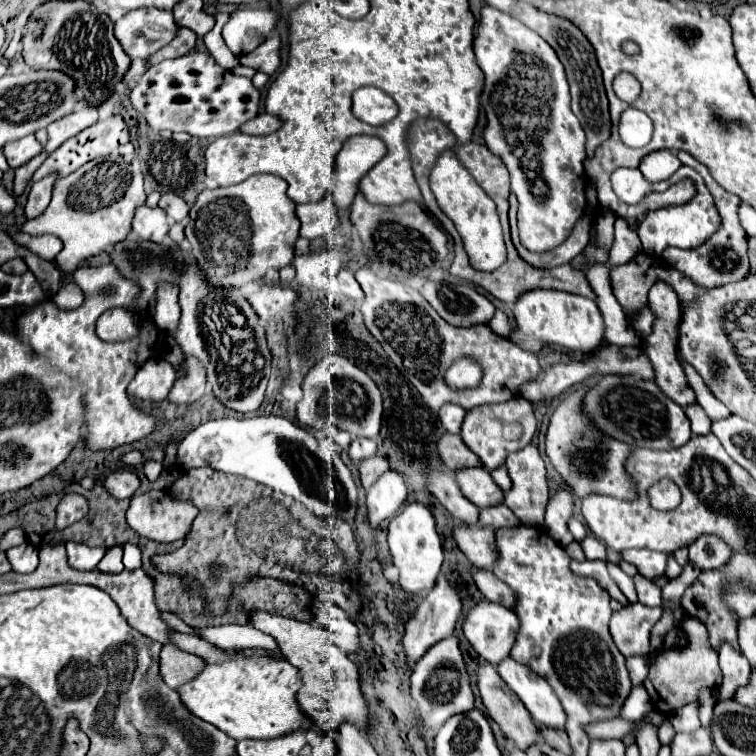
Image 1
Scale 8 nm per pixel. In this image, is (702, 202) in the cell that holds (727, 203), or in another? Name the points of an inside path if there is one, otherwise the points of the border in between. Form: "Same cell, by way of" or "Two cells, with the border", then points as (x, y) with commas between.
Two cells, with the border (661, 257), (664, 250), (668, 247), (690, 250), (706, 244), (714, 234), (720, 231), (722, 225), (722, 217), (704, 179), (693, 167), (682, 164)

